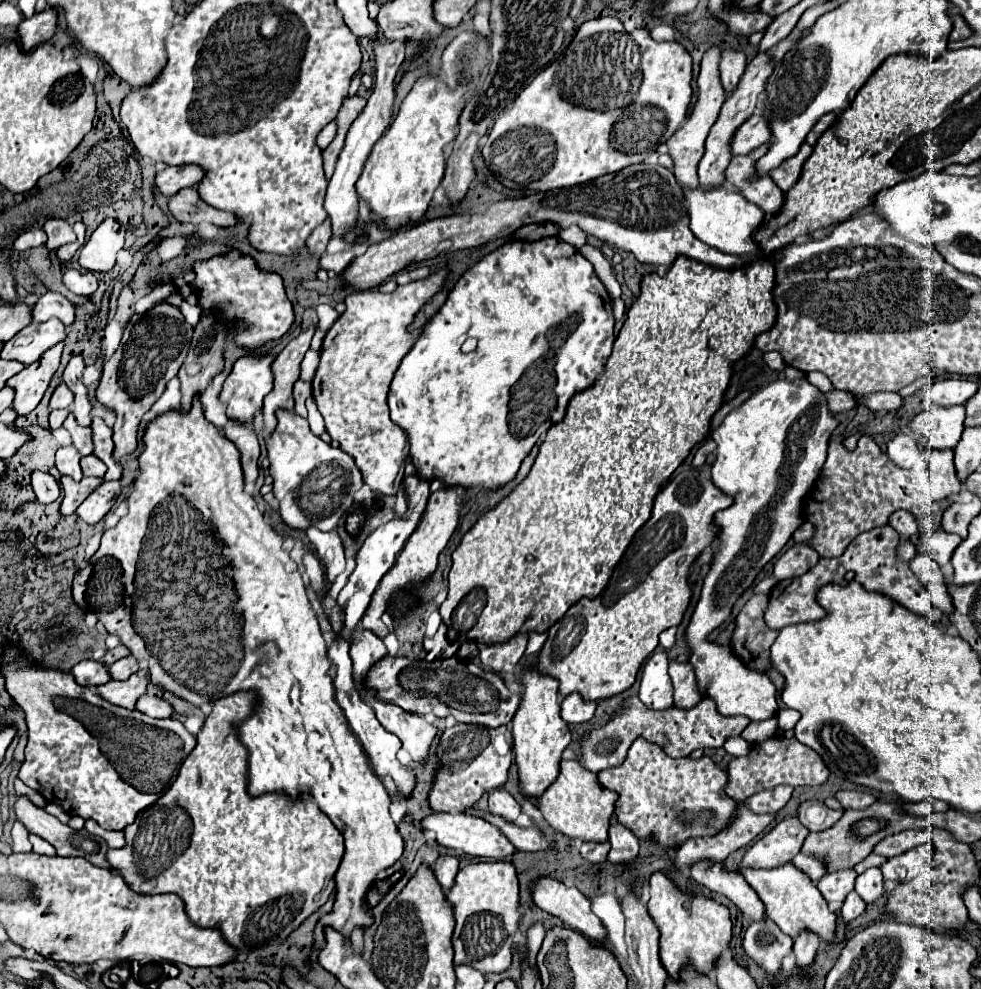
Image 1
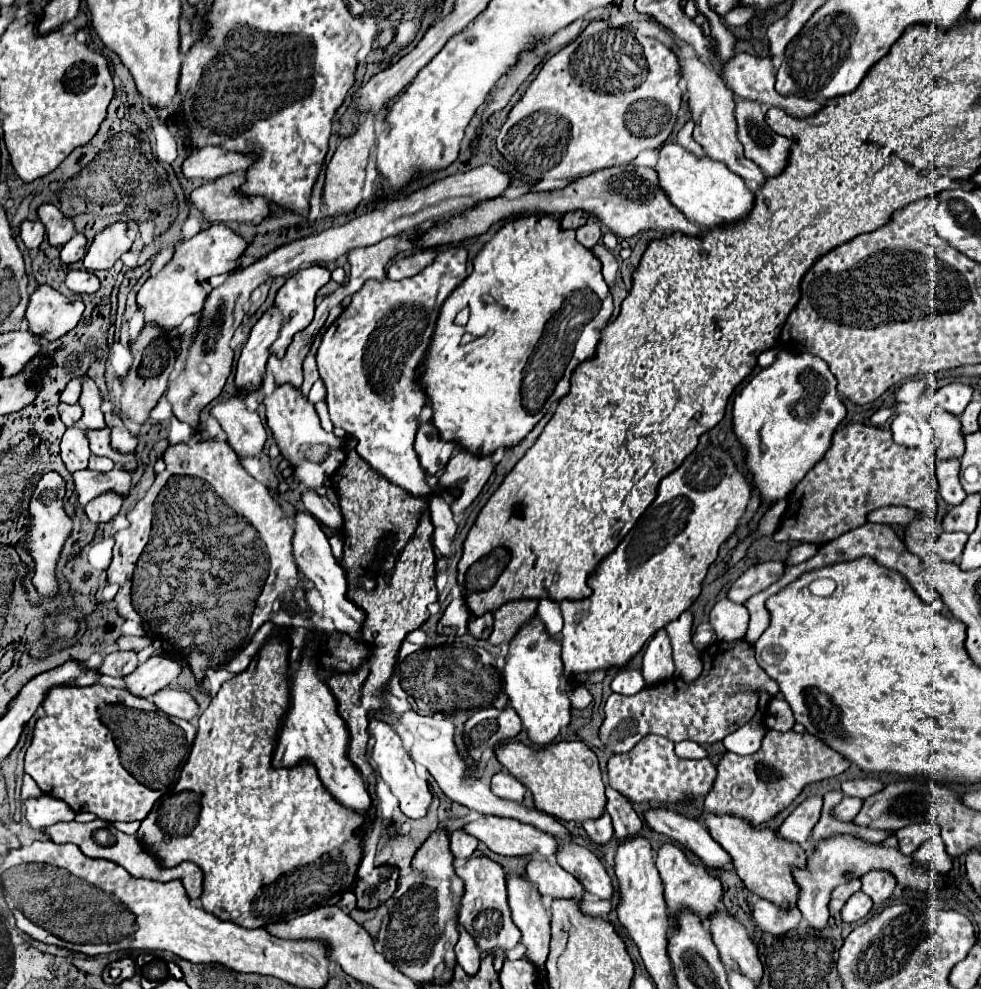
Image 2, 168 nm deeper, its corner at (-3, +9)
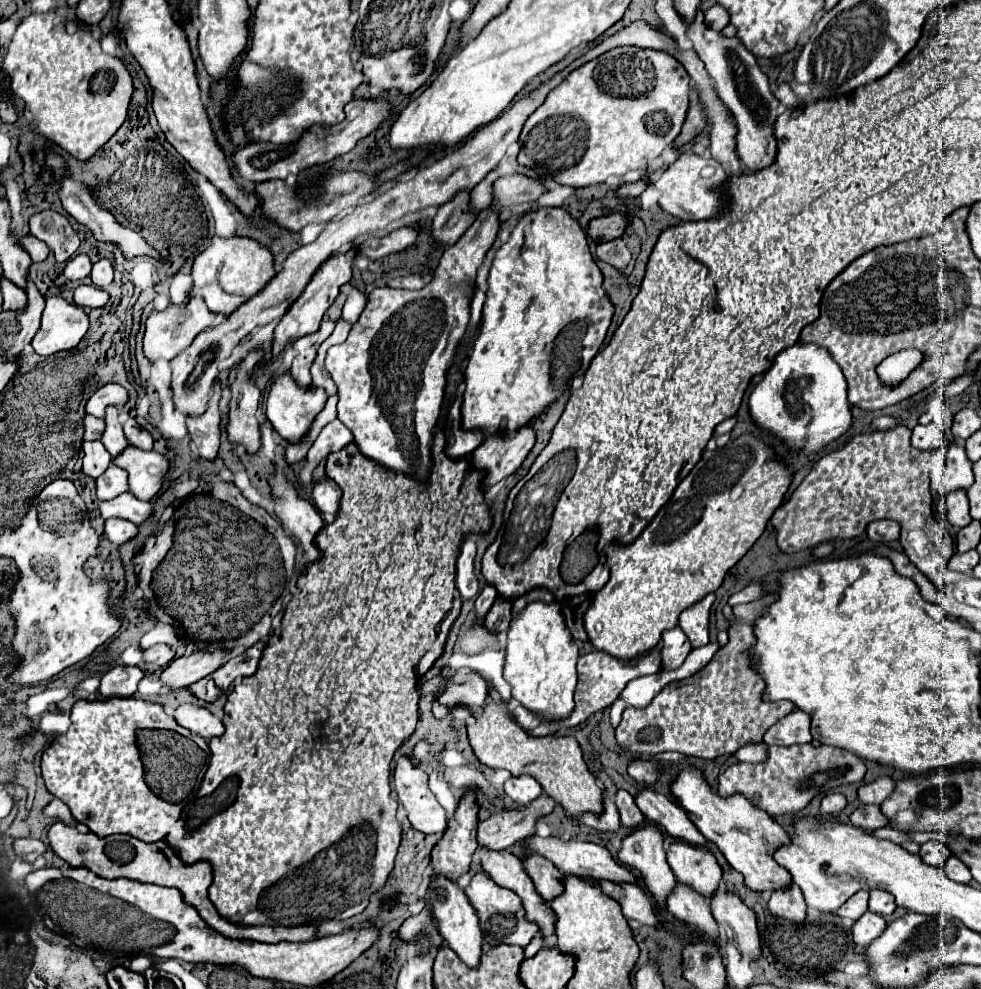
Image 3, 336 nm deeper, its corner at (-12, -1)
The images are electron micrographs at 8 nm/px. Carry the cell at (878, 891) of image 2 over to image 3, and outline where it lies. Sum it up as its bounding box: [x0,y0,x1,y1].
[870,890,896,914]

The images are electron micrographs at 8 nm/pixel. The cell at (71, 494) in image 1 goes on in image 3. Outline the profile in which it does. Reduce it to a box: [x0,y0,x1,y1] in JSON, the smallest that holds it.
[98,492,152,524]

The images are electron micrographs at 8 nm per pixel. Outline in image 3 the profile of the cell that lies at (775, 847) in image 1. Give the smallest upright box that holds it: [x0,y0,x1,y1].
[820,794,846,818]

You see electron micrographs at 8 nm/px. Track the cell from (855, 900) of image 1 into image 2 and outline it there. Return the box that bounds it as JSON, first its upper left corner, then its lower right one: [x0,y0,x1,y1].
[841,892,873,924]

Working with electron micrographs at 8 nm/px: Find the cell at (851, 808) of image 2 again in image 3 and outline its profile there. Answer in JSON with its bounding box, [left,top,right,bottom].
[850,806,888,830]

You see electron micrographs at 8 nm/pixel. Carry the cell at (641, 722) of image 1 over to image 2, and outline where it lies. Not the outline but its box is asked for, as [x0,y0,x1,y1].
[599,640,779,754]

